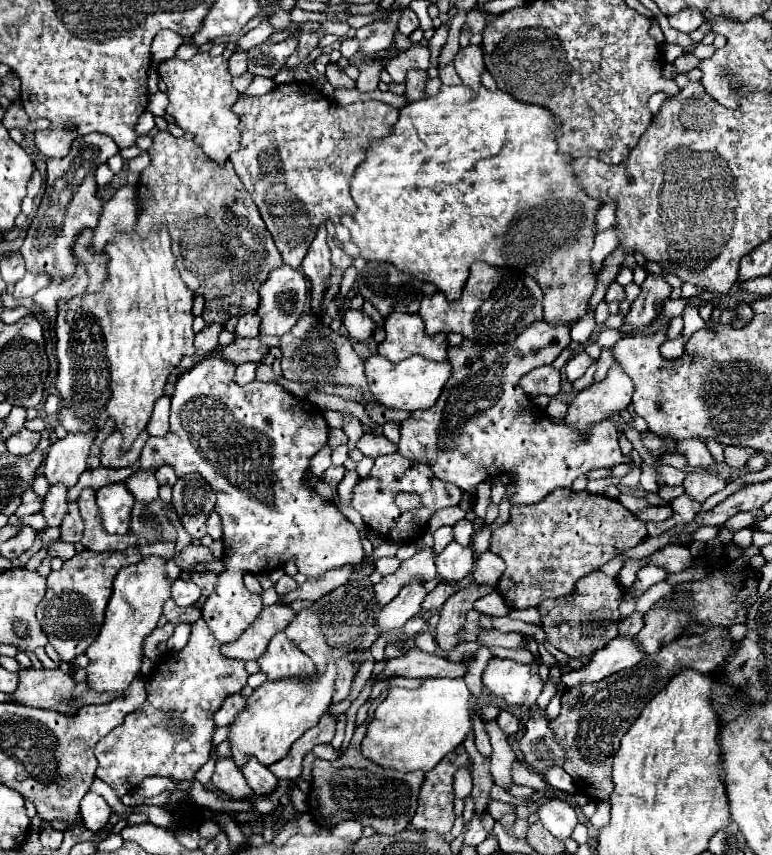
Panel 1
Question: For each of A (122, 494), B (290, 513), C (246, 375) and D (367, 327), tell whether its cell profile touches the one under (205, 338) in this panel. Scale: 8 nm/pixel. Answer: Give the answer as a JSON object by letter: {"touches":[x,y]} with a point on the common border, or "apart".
{"A":"apart","B":{"touches":[203,358]},"C":"apart","D":"apart"}

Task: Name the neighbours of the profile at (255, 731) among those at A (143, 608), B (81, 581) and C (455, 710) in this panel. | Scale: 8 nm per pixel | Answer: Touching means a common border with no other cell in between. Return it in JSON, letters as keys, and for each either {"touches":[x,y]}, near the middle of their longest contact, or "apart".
{"A":"apart","B":"apart","C":"apart"}

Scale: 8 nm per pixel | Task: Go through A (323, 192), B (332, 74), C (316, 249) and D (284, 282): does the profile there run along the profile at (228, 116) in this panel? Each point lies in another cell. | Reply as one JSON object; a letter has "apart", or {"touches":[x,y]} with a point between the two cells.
{"A":{"touches":[237,127]},"B":"apart","C":"apart","D":"apart"}

